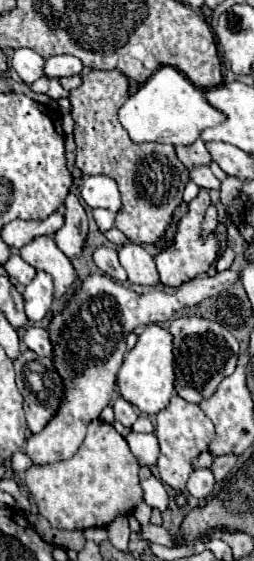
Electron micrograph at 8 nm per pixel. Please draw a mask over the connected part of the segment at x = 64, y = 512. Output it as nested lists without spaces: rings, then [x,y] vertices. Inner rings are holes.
[[[102,419],[88,425],[88,433],[78,453],[60,463],[46,467],[30,467],[26,471],[26,487],[32,493],[40,515],[58,529],[90,529],[108,527],[118,515],[134,511],[142,501],[142,487],[138,481],[140,465],[136,463],[126,439]]]

